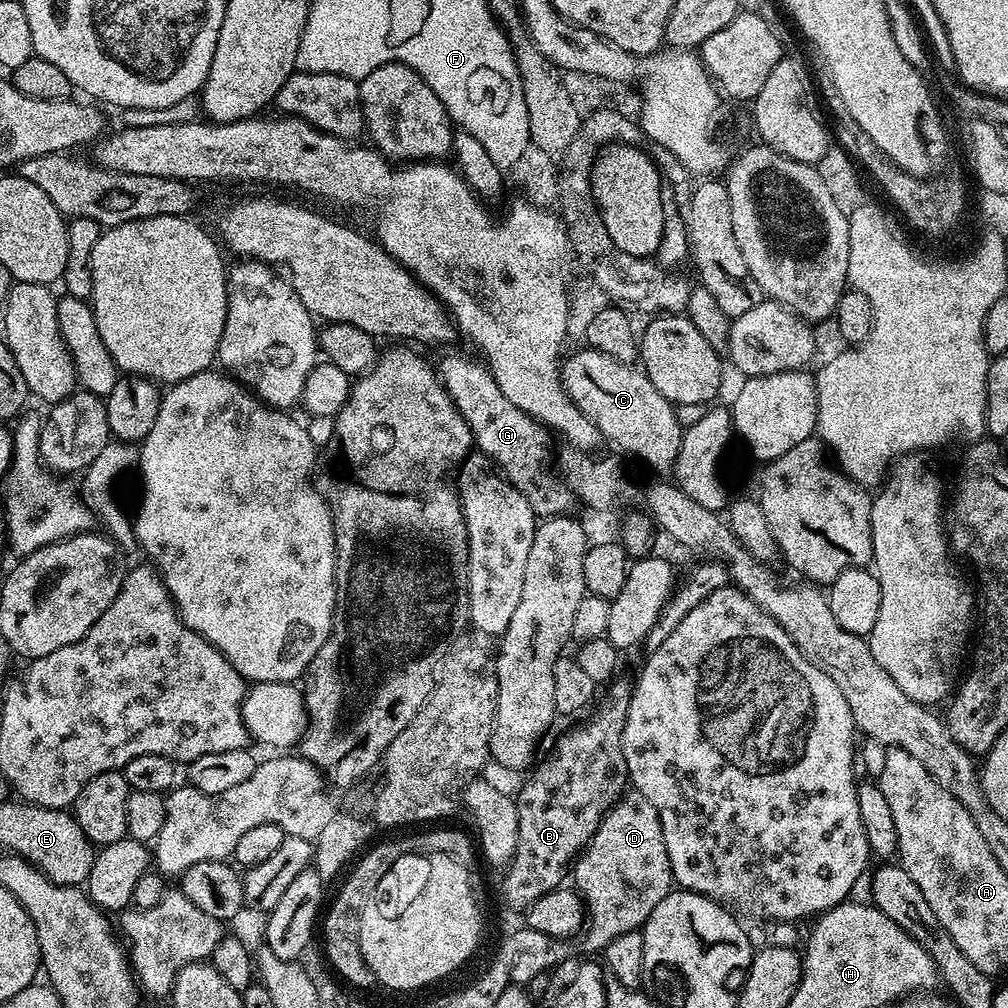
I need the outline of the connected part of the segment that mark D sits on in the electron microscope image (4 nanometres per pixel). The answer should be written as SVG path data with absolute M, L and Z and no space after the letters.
M635 790L625 791L605 815L594 838L576 857L570 872L586 909L584 944L589 953L604 949L618 934L643 929L654 906L673 891L674 881L658 810Z

